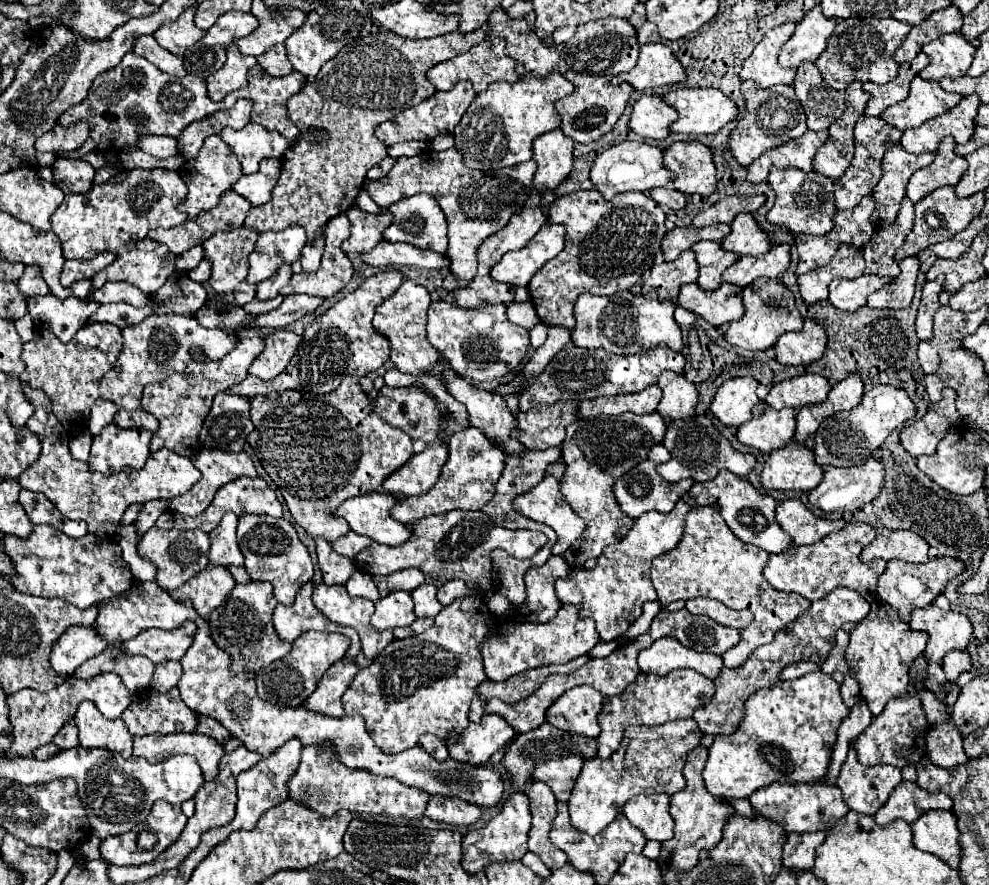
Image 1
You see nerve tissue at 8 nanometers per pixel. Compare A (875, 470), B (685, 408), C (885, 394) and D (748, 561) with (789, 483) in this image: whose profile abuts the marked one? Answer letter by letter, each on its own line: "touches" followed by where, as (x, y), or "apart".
A: touches (818, 484)
B: apart
C: touches (817, 462)
D: apart

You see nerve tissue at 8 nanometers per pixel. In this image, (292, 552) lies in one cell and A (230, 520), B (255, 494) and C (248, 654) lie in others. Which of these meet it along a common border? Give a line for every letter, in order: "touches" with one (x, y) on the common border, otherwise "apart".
A: touches (238, 544)
B: touches (261, 514)
C: touches (270, 585)

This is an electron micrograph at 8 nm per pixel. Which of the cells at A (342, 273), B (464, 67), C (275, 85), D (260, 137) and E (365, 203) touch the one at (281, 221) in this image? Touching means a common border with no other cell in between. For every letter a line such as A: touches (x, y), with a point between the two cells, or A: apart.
A: touches (335, 216)
B: touches (448, 60)
C: touches (288, 112)
D: touches (285, 150)
E: touches (357, 195)

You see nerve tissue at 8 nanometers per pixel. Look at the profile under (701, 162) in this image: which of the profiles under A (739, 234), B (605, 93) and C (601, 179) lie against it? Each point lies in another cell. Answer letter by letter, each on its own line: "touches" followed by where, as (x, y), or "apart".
A: apart
B: apart
C: touches (668, 169)

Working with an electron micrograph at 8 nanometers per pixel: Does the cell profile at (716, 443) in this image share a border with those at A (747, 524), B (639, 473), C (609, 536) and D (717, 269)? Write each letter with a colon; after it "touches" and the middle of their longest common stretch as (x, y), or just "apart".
A: touches (718, 472)
B: touches (666, 462)
C: touches (663, 435)
D: apart

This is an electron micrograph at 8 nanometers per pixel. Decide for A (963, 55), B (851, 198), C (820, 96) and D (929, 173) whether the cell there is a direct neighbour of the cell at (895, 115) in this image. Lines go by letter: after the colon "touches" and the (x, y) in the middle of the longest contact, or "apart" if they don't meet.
A: touches (927, 80)
B: touches (891, 124)
C: apart
D: apart

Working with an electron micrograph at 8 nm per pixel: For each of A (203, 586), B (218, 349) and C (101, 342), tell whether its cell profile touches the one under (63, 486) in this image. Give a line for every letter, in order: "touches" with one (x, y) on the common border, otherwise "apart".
A: apart
B: apart
C: touches (51, 406)

